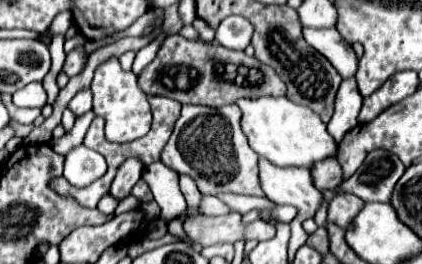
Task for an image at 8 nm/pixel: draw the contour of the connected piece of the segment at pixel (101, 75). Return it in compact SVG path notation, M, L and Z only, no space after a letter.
M109 57L105 63L97 67L91 83L91 91L93 91L93 111L95 115L101 115L105 119L105 135L109 141L127 143L143 137L149 131L151 107L147 95L139 89L137 75L127 73L119 67L117 57Z

